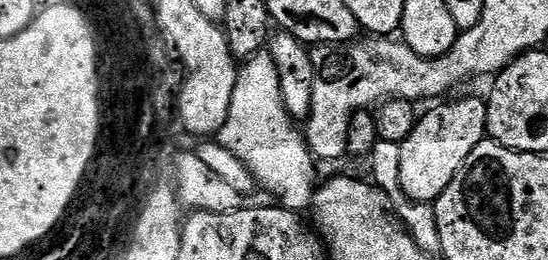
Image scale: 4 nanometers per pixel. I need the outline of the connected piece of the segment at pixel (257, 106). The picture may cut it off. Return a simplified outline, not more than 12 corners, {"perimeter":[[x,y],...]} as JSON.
{"perimeter":[[269,50],[239,66],[216,142],[286,210],[314,201],[316,160]]}

